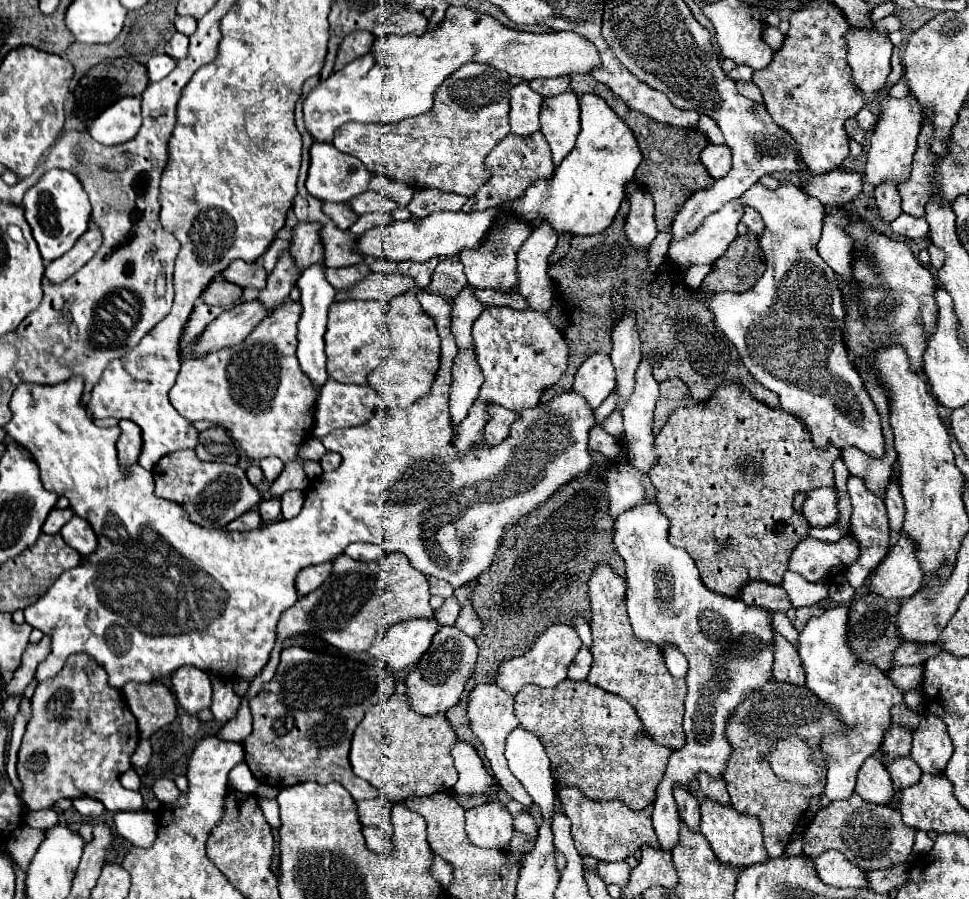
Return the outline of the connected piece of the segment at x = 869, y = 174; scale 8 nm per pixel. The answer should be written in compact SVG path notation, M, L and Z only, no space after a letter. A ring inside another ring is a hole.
M907 94L903 100L895 100L895 98L881 100L877 124L871 132L871 144L867 152L867 164L865 164L867 182L875 186L885 180L891 180L893 184L907 180L907 176L911 174L911 162L917 148L917 134L921 130L921 120L923 120L921 106L911 94Z

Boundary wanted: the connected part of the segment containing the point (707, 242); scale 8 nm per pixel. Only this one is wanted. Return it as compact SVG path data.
M757 182L747 190L747 194L733 200L731 208L723 206L719 212L707 216L707 220L689 236L689 266L715 262L727 250L727 246L737 236L737 220L741 218L743 204L755 208L763 216L765 230L757 236L757 244L765 254L767 270L759 278L759 284L755 284L745 294L733 294L733 298L707 298L705 306L713 312L715 328L735 344L751 376L771 392L779 394L781 408L805 424L815 448L835 446L843 450L855 446L865 454L879 458L885 452L879 414L869 394L865 392L863 380L851 364L841 338L845 310L837 276L817 252L817 242L821 240L821 228L825 220L825 206L803 192L805 190L801 186L791 182L781 182L775 190L769 190Z

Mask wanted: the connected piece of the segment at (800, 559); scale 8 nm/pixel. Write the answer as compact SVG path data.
M845 536L839 542L825 544L815 538L803 540L789 558L789 570L801 574L807 582L817 582L827 576L831 566L851 566L859 556L859 544L855 538Z

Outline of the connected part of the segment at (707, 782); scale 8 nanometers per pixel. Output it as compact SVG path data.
M699 774L697 780L699 780L699 786L701 786L701 792L703 792L707 798L711 798L711 800L715 800L715 802L719 802L719 804L725 804L725 806L731 804L723 778L711 778L711 776L707 776L707 774Z

